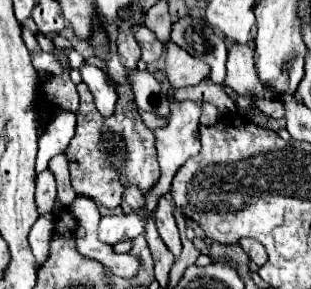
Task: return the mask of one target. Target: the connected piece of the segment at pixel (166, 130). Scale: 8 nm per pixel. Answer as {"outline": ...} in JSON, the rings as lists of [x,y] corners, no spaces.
{"outline":[[[183,101],[183,103],[171,103],[171,115],[165,127],[155,129],[155,145],[157,145],[157,159],[161,165],[161,177],[157,181],[157,185],[153,187],[153,193],[149,193],[149,197],[145,197],[145,213],[153,213],[153,209],[157,207],[157,199],[161,195],[167,195],[171,191],[171,179],[177,173],[177,169],[193,155],[197,155],[201,151],[201,143],[199,143],[199,117],[201,117],[201,103],[193,103],[193,101]]]}

